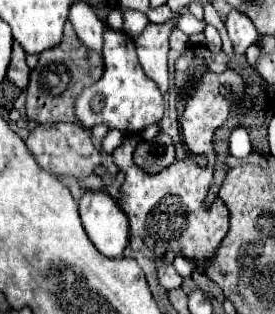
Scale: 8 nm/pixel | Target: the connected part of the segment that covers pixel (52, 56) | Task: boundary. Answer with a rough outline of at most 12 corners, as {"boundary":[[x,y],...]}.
{"boundary":[[65,31],[43,51],[27,85],[25,115],[75,121],[75,97],[103,59]]}

